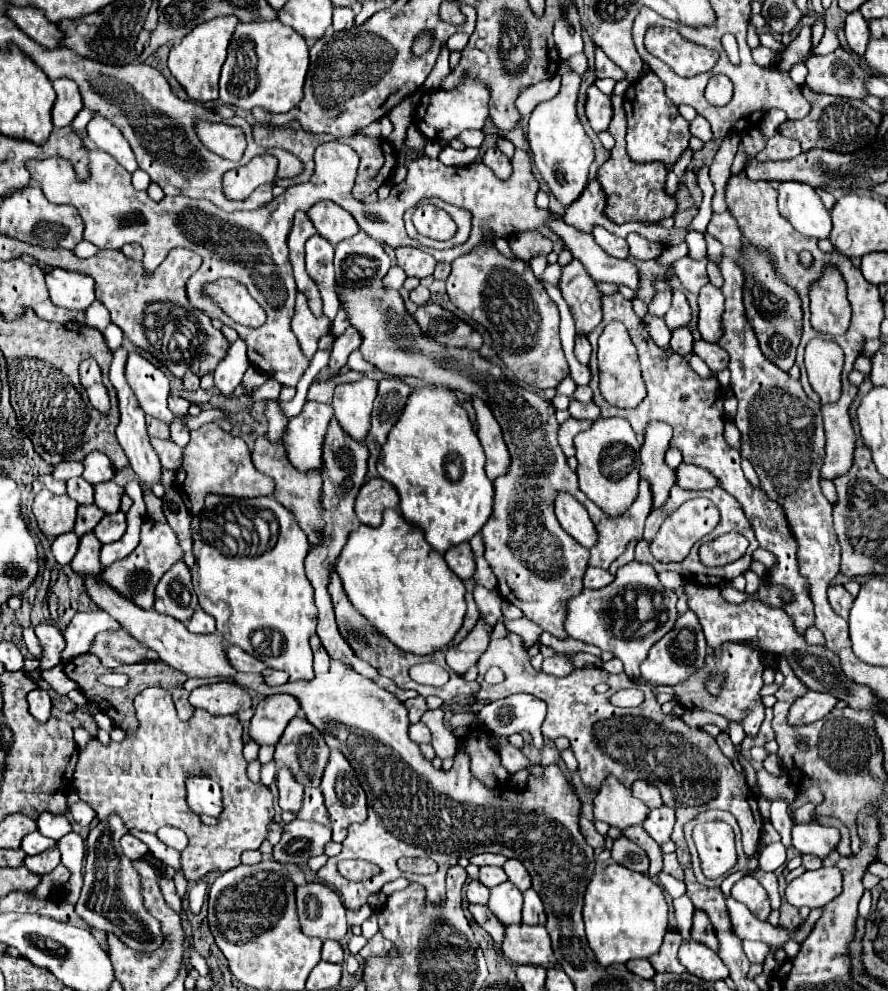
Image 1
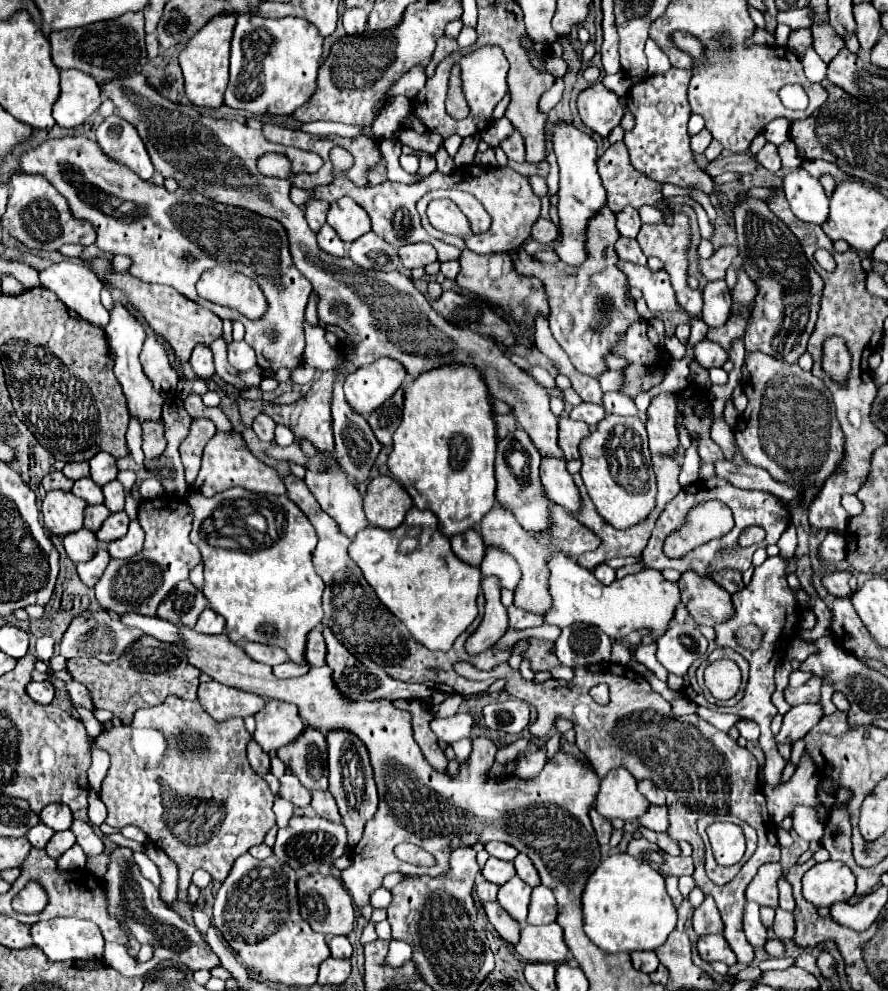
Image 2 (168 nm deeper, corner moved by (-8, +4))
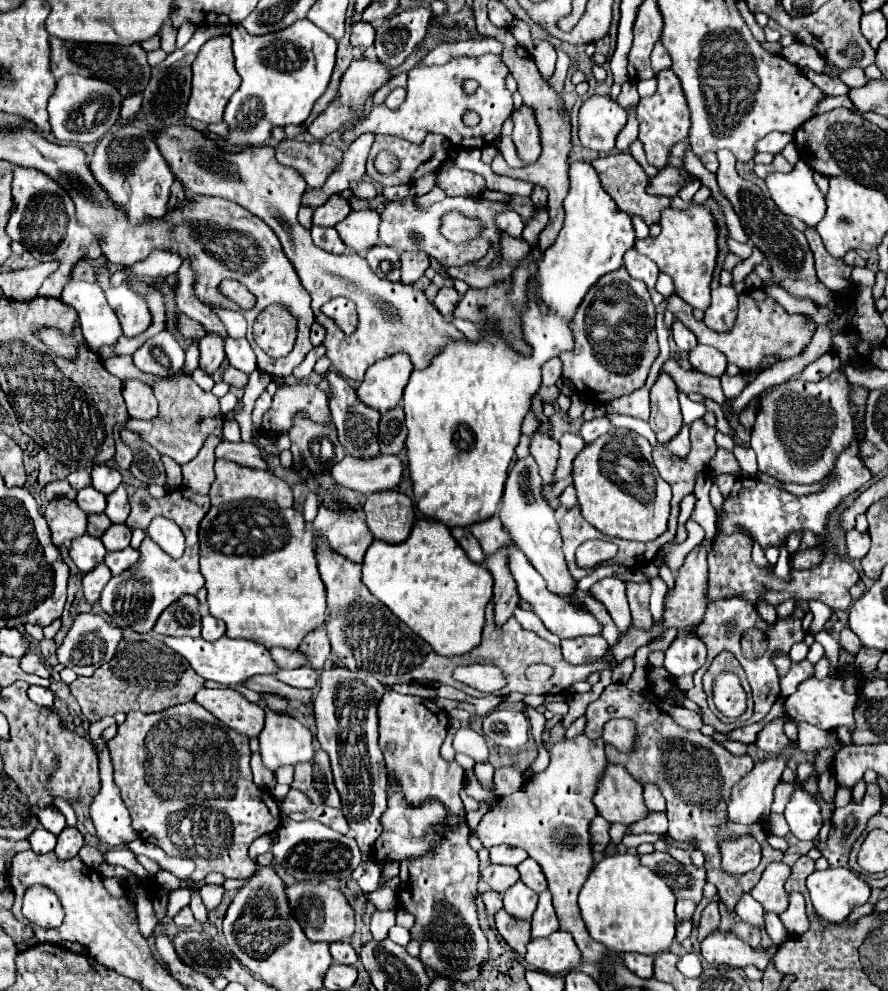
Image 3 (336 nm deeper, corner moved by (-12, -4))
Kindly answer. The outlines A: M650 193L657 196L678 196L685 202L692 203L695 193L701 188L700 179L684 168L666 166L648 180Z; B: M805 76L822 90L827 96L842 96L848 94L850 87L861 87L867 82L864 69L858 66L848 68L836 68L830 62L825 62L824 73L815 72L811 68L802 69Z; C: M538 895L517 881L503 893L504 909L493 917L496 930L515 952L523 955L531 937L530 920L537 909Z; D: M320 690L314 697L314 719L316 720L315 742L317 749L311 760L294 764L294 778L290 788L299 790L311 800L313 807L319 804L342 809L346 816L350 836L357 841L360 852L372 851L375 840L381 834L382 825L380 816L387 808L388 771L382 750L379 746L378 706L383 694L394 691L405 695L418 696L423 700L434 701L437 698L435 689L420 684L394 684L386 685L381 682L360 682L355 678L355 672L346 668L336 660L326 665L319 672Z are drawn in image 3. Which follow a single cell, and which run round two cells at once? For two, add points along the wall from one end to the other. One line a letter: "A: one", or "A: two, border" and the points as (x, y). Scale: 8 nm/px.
A: two, border (699, 181), (697, 179), (690, 180), (678, 192), (679, 194)
B: two, border (823, 73), (840, 79), (849, 87)
C: two, border (504, 908), (515, 918), (527, 919), (529, 921)
D: two, border (317, 746), (328, 756), (333, 783), (342, 808)

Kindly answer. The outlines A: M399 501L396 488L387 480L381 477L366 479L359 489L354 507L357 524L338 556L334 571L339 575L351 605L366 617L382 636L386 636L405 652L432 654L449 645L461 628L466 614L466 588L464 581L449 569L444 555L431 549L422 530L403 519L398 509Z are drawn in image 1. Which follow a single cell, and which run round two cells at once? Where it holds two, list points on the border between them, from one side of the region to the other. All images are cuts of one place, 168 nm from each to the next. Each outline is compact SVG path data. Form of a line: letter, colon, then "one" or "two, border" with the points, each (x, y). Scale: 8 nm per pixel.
A: two, border (397, 509), (386, 509), (381, 514), (381, 520), (378, 525), (357, 524)

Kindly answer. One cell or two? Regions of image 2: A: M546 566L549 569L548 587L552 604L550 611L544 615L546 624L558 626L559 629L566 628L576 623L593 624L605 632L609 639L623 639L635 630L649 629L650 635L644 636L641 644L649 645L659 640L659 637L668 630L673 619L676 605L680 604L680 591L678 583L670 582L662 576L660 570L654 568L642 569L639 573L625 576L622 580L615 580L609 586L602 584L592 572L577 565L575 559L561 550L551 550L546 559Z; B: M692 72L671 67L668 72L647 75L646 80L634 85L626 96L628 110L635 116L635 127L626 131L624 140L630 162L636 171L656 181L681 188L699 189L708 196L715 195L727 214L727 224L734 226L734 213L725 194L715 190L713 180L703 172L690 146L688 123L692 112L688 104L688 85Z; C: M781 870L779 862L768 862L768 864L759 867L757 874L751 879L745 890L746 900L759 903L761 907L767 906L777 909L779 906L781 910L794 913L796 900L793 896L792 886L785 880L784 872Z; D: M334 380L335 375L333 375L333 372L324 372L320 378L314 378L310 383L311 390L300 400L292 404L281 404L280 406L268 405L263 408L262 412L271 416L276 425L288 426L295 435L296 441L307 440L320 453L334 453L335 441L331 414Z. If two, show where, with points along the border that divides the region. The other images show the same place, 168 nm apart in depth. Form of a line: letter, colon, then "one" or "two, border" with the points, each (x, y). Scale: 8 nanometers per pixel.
A: one
B: one
C: two, border (783, 877), (777, 882), (778, 905)
D: one

